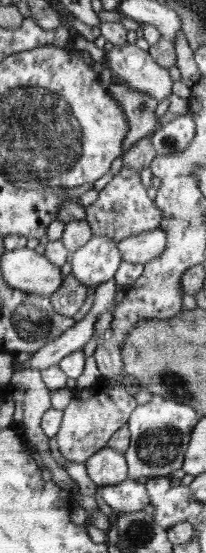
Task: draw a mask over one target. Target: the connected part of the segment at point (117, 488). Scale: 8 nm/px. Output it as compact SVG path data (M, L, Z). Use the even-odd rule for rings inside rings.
M129 478L113 486L102 486L101 496L119 514L143 511L151 505L146 485Z

